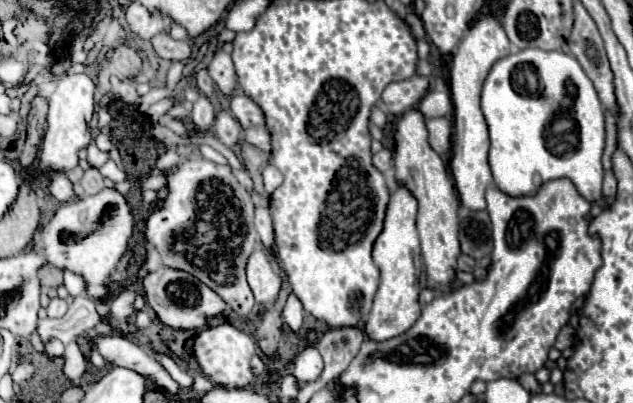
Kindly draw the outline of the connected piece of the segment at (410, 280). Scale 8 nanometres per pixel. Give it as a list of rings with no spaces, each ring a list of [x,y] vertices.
[[[398,186],[398,190],[390,196],[390,206],[386,210],[386,222],[384,230],[378,236],[372,256],[374,264],[380,270],[380,286],[374,296],[372,310],[366,320],[366,336],[370,340],[382,342],[390,340],[398,334],[404,334],[414,322],[420,318],[422,308],[418,302],[418,292],[420,292],[420,242],[418,242],[418,232],[416,232],[416,200],[414,196]]]

